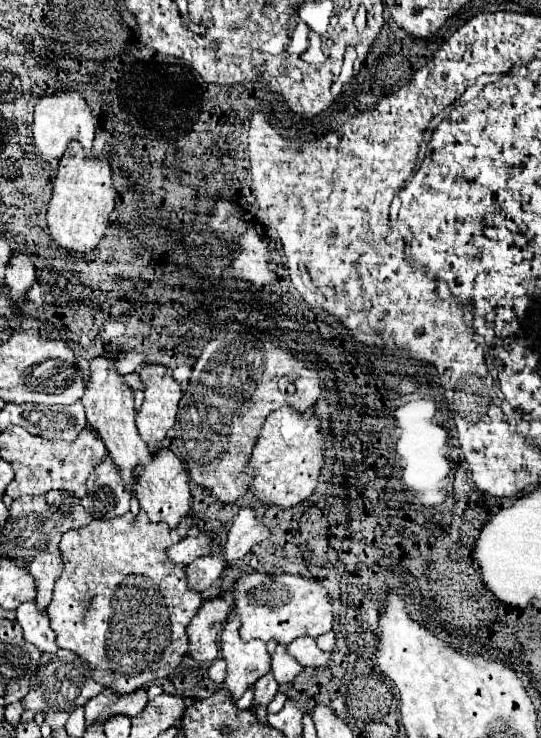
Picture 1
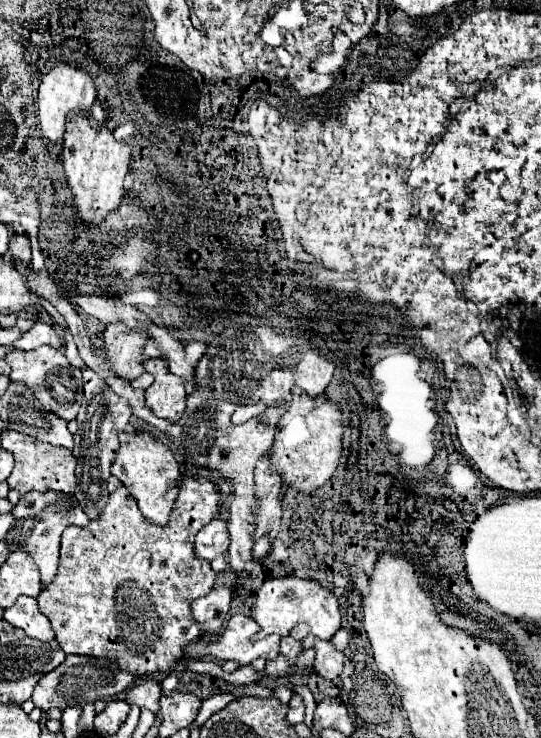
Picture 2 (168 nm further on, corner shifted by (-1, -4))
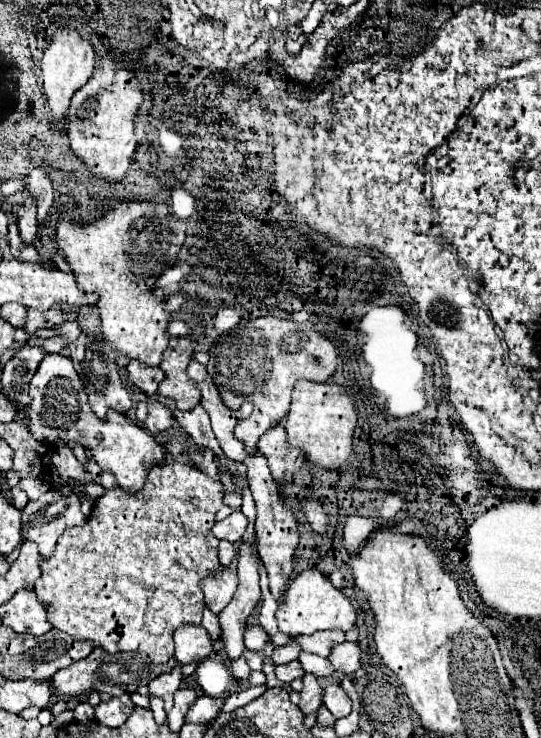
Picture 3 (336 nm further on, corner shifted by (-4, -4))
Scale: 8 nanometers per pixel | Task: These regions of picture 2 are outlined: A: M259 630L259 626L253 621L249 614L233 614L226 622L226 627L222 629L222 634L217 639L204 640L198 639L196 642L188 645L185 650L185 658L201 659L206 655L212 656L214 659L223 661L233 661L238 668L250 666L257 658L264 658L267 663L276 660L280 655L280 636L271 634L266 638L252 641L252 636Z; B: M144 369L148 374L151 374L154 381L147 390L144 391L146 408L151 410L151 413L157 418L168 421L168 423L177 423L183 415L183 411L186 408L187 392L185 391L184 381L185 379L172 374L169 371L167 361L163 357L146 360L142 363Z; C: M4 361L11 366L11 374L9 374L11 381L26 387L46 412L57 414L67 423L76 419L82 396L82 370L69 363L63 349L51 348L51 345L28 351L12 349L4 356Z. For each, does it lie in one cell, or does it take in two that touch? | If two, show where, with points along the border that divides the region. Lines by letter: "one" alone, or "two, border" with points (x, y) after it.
A: one
B: one
C: one

